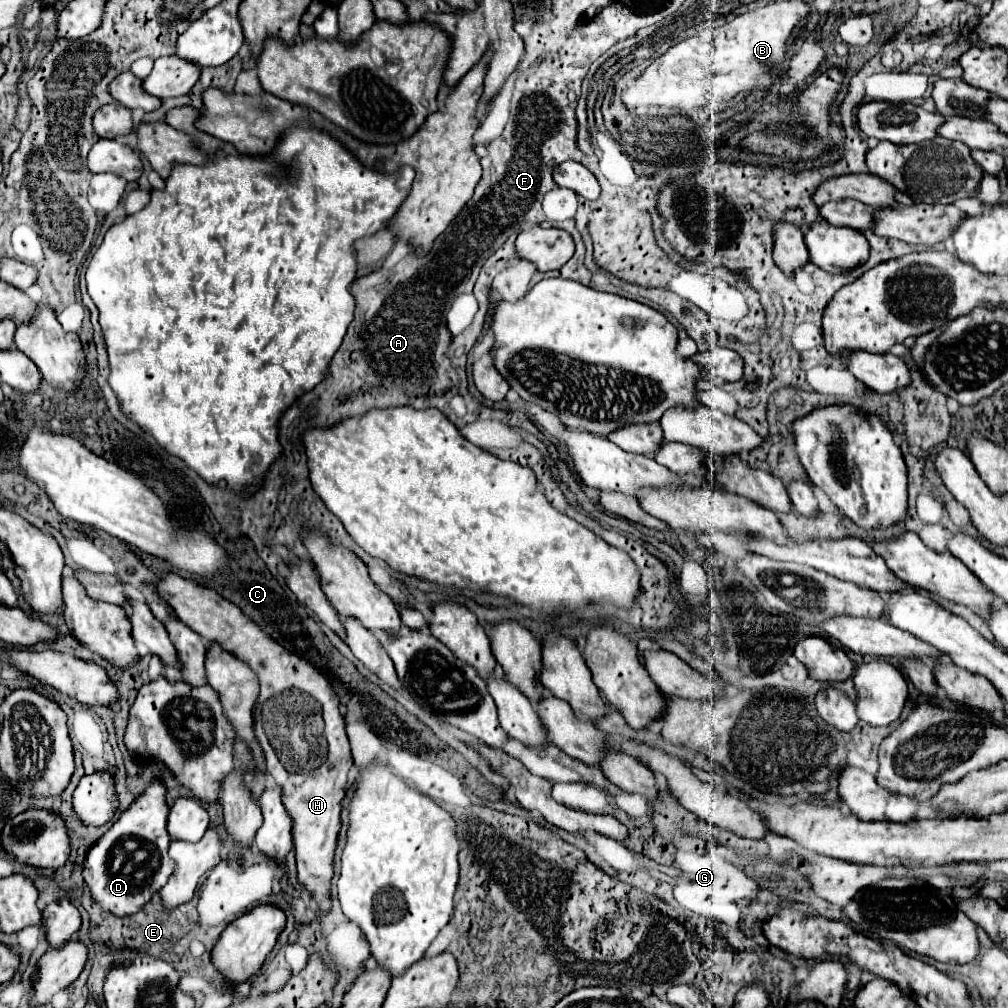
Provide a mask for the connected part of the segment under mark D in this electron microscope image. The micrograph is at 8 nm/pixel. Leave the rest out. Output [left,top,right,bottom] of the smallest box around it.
[82,777,174,917]

